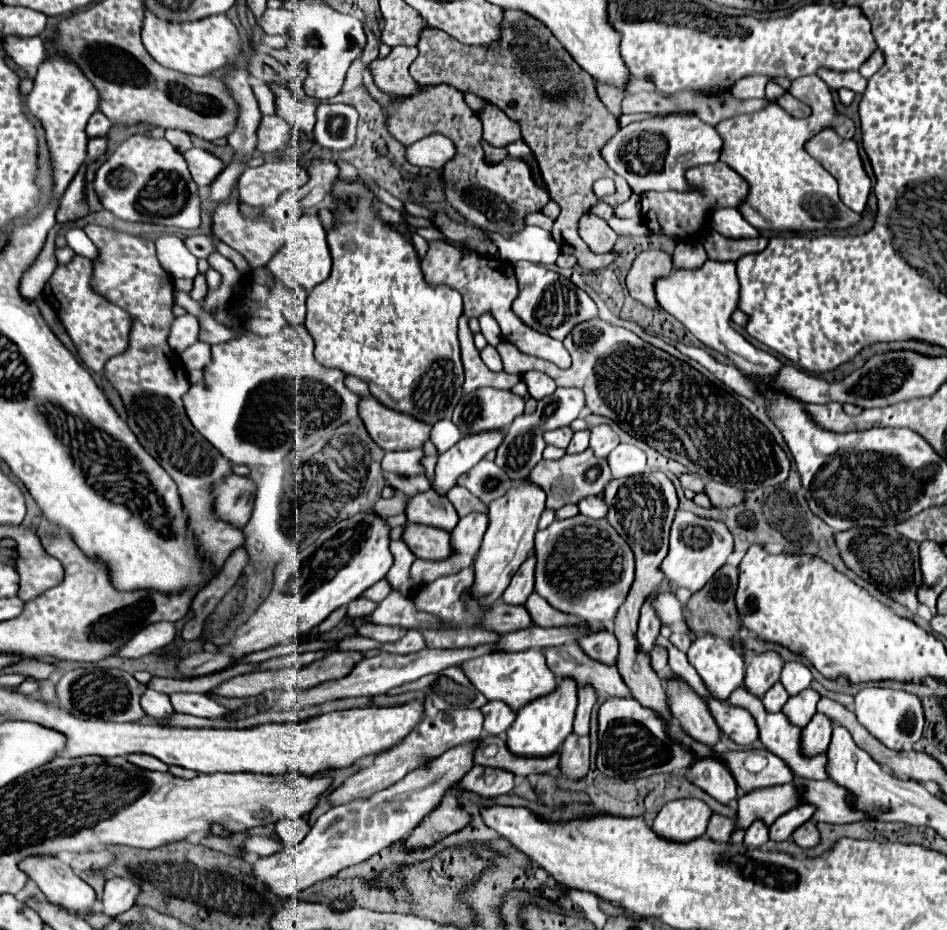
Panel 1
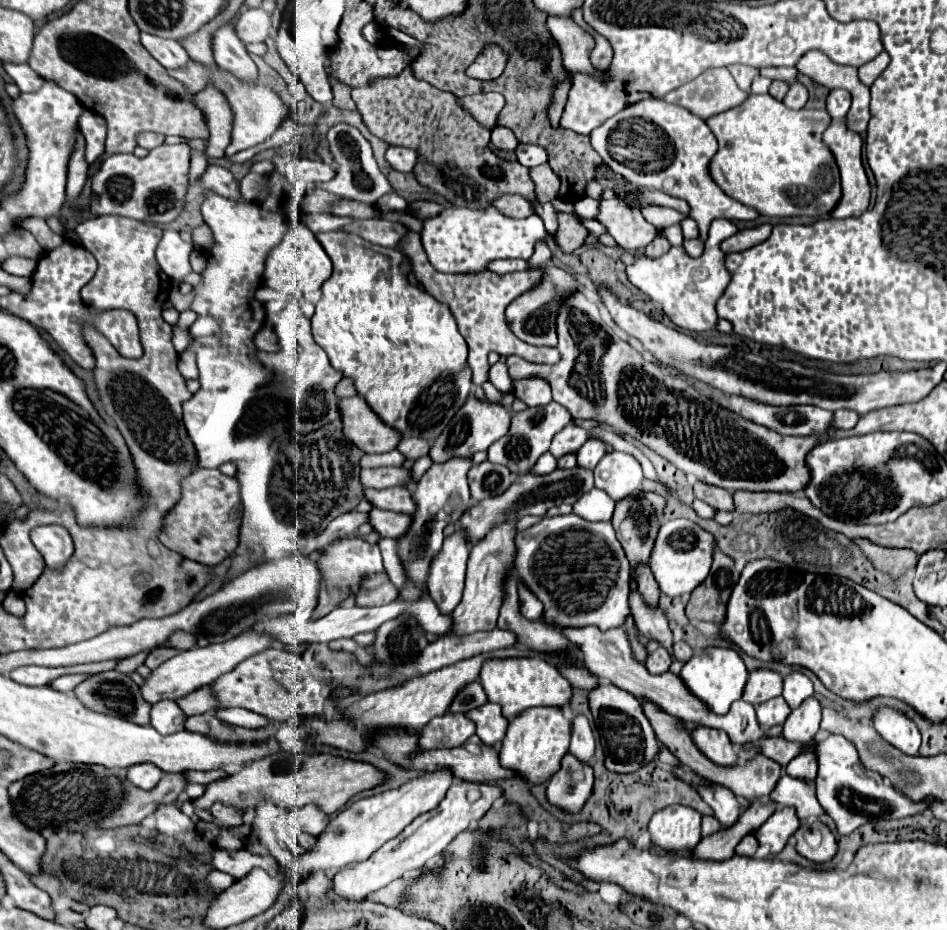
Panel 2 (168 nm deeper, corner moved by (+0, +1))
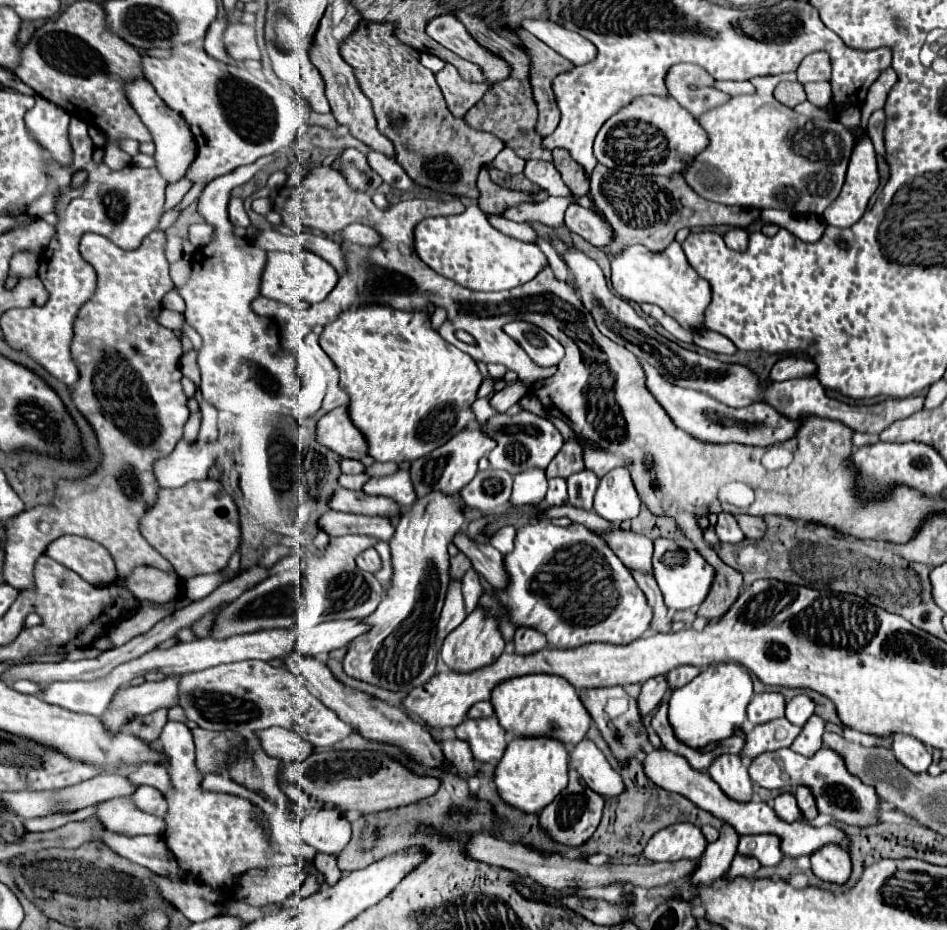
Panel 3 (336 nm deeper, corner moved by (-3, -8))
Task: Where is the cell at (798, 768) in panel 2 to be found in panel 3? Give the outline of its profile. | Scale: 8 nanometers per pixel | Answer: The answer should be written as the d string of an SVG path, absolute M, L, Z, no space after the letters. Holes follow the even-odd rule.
M799 787L799 789L797 789L797 793L795 793L795 799L797 799L797 805L799 805L799 809L801 809L803 819L811 821L811 819L815 819L815 817L817 817L815 799L811 797L811 791L809 791L809 789Z

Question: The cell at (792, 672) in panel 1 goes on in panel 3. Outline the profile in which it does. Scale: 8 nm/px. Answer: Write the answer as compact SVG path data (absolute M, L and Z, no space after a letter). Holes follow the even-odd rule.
M797 695L797 697L793 697L793 699L787 703L785 717L787 717L793 725L803 727L803 725L807 723L807 719L813 715L813 709L815 709L815 703L813 703L807 695Z

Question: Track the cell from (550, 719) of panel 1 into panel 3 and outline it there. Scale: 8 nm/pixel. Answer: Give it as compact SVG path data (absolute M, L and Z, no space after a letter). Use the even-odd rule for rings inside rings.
M513 739L503 759L495 767L495 785L499 797L523 811L523 813L541 813L565 787L567 787L567 749L559 741L523 741Z

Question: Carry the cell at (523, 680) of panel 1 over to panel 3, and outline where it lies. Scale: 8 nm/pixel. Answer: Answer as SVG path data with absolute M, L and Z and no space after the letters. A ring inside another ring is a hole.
M523 675L503 681L491 695L499 725L515 737L549 737L563 745L577 745L585 739L591 727L591 715L583 707L577 691L563 677L551 675Z

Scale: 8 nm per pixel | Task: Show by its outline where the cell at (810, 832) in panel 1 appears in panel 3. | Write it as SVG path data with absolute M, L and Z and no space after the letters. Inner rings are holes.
M825 845L811 855L813 873L821 881L843 885L851 877L851 859L849 853L839 845Z

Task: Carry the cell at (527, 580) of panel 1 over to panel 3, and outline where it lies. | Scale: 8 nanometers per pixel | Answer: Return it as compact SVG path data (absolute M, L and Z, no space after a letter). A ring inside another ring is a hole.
M519 627L515 631L515 653L527 655L527 653L537 653L539 649L545 649L545 647L547 647L547 641L539 631L527 629L527 627Z

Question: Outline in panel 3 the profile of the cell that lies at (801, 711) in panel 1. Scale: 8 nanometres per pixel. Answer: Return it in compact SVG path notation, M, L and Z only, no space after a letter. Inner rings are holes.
M813 715L813 717L807 721L807 725L803 725L803 731L801 731L801 735L793 741L791 749L793 749L795 753L803 755L803 757L813 757L813 753L819 751L821 745L823 745L823 743L821 743L823 731L825 731L825 721L823 721L821 717L817 717L817 715Z

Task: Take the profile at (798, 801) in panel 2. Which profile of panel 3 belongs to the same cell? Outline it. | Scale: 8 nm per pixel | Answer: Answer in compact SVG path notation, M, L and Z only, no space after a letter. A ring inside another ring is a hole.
M783 793L783 795L775 797L775 801L773 801L773 809L775 809L777 817L783 819L783 821L787 821L787 823L803 819L801 813L799 813L797 801L795 801L795 797L793 797L791 793Z

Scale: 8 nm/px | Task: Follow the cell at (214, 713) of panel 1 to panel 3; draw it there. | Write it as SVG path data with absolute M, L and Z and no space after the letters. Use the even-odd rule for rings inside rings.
M263 729L257 733L261 739L263 749L271 757L279 759L293 759L293 761L305 761L313 753L313 745L303 741L297 733L291 733L287 729Z

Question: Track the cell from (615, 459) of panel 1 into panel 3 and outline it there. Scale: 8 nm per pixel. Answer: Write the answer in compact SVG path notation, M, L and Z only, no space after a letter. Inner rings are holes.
M613 469L599 481L593 509L605 521L609 523L631 521L633 517L639 515L639 507L641 501L637 497L637 491L627 469Z

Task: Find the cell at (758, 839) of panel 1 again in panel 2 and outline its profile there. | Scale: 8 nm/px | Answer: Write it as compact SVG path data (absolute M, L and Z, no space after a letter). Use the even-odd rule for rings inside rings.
M748 834L748 836L744 836L742 842L736 846L736 854L740 854L740 856L754 856L756 848L758 848L756 836L754 836L754 834Z

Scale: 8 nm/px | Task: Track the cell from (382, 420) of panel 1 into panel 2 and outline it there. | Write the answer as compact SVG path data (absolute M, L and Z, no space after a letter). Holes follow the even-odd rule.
M362 396L340 400L340 412L344 422L344 434L364 452L390 452L402 440L402 434L390 428L386 422L368 408Z

